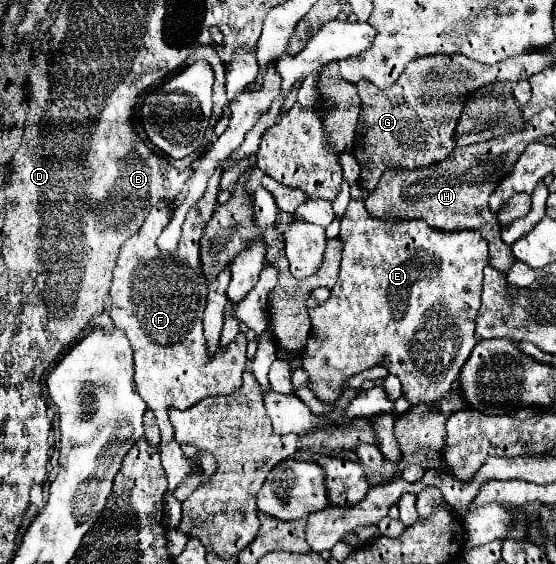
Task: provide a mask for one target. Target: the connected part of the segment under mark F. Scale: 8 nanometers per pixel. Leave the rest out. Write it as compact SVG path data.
M221 168L215 170L205 194L197 200L195 206L189 208L177 250L163 252L155 246L155 240L173 218L175 204L165 200L151 208L139 232L123 244L109 292L113 324L127 334L133 348L137 392L147 402L147 408L153 410L159 422L161 466L169 478L171 492L177 488L181 478L195 468L191 468L189 460L187 466L177 466L173 462L173 448L179 448L179 444L173 438L171 422L167 420L167 408L173 406L185 410L187 406L195 406L195 402L207 396L233 394L241 388L241 376L247 366L245 334L240 332L227 348L221 346L221 354L211 354L207 350L207 340L203 338L201 324L207 296L207 280L201 272L199 238L215 212L221 172Z

